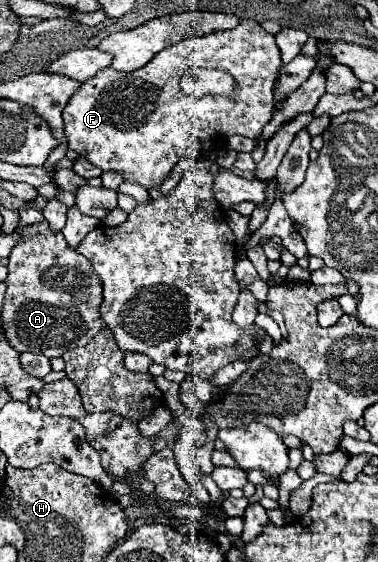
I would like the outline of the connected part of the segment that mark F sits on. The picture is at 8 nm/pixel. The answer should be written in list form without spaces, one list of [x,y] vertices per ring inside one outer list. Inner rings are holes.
[[[242,19],[230,31],[218,31],[204,37],[190,37],[180,41],[178,45],[166,47],[162,53],[158,53],[158,57],[154,57],[154,61],[134,73],[104,69],[96,77],[84,81],[84,85],[78,89],[78,93],[72,95],[62,113],[68,149],[76,151],[80,157],[88,159],[102,171],[120,171],[126,181],[136,181],[146,189],[158,189],[164,177],[174,169],[180,159],[202,159],[204,153],[222,149],[226,137],[230,135],[244,135],[256,139],[262,133],[262,127],[272,117],[272,91],[280,67],[282,59],[274,37],[266,33],[258,21]],[[196,67],[228,71],[236,81],[234,93],[230,97],[206,95],[202,99],[194,99],[182,93],[182,73],[186,73],[186,69]]]

